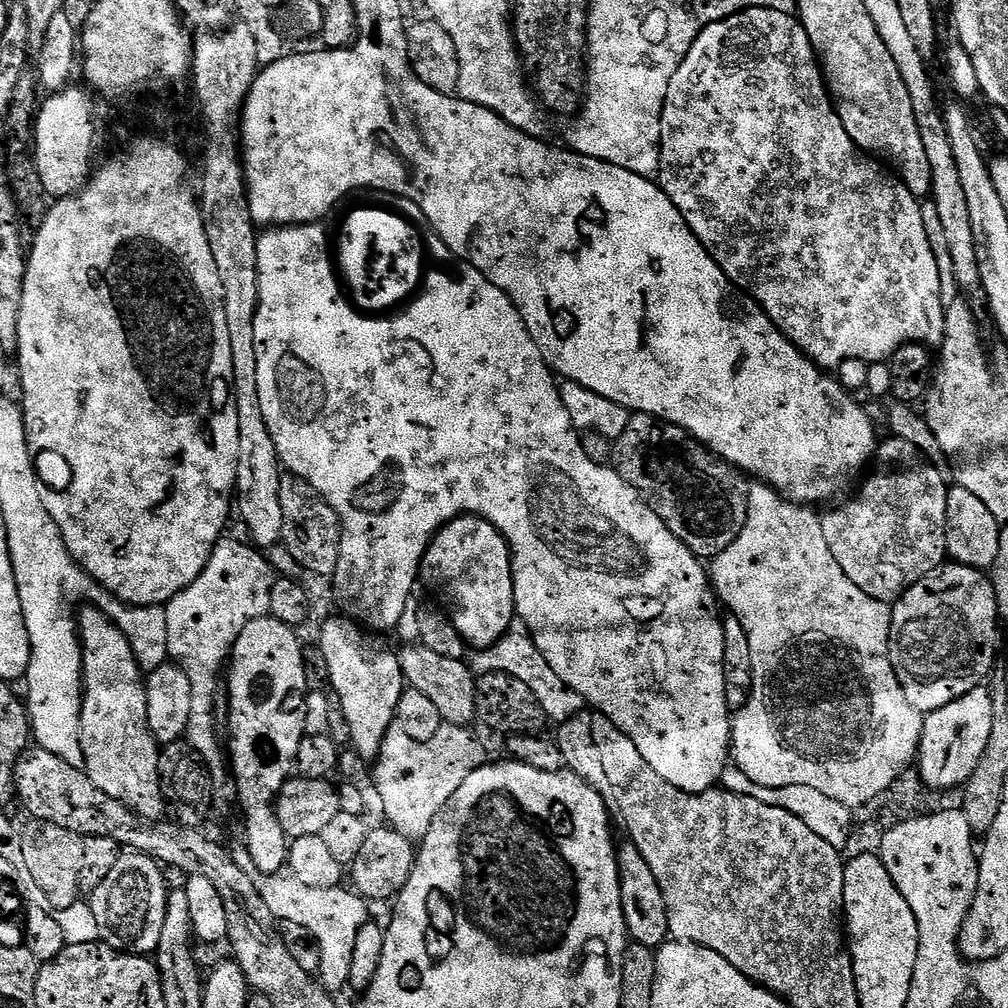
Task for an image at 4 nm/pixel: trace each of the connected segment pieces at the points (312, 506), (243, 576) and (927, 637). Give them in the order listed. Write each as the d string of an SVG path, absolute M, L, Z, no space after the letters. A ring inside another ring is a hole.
M291 474L285 475L280 482L280 501L282 502L282 518L284 519L283 547L288 547L300 564L306 564L312 572L331 574L336 570L336 563L340 557L340 519L338 514L310 486Z
M221 538L212 548L208 561L204 569L198 574L192 584L186 585L177 596L167 601L164 612L164 620L162 627L168 631L168 651L182 665L182 670L186 675L186 687L192 693L190 694L190 704L196 704L198 698L198 684L208 686L208 700L216 700L220 673L222 670L222 662L229 657L231 649L236 644L238 634L242 634L244 627L248 625L248 621L257 620L259 616L269 615L272 611L270 606L270 590L274 586L274 582L278 579L277 573L272 573L272 564L263 556L261 549L256 546L243 544L240 540L228 540L229 538ZM206 668L208 672L212 670L212 674L204 674L206 678L212 680L196 680L198 670Z
M955 562L945 563L914 587L907 588L904 595L891 605L891 609L888 653L906 698L910 698L917 710L927 713L933 708L946 706L971 688L981 687L991 677L997 667L996 643L1000 640L1001 615L991 579L981 569L968 568Z

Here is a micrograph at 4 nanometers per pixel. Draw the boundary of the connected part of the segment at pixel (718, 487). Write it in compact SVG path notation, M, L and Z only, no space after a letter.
M629 415L626 430L613 443L611 467L640 493L664 525L701 558L714 557L730 546L748 517L749 485L744 484L745 477L691 439L686 430L665 420Z

